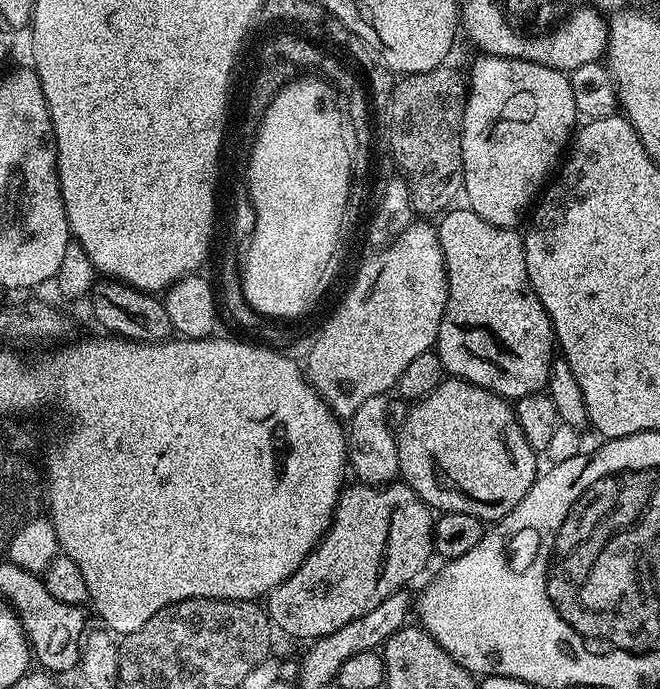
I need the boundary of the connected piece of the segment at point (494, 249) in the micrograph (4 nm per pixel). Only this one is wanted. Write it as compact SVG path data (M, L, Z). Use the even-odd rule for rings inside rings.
M467 206L455 208L445 211L442 216L444 221L438 224L444 265L448 270L448 308L440 323L434 351L444 363L444 371L449 377L477 384L509 401L515 402L521 396L544 392L554 363L552 351L557 351L558 341L552 319L548 317L528 277L524 237L519 231L486 222L486 218Z

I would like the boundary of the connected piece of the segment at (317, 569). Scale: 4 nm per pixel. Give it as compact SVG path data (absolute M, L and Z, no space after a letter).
M359 482L353 485L353 488L345 487L332 517L332 527L308 556L308 561L266 597L269 620L288 636L315 642L326 634L334 634L334 630L342 630L354 618L362 618L362 614L370 614L380 602L386 602L390 594L407 589L407 584L434 556L434 512L413 488L403 482L387 486Z

